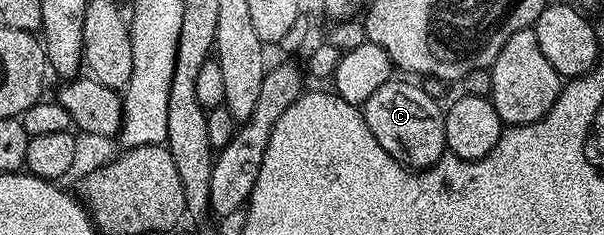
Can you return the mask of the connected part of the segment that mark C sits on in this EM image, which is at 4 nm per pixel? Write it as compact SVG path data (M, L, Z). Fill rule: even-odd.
M393 79L382 84L376 91L362 104L362 112L366 119L366 127L370 127L370 131L374 135L374 139L378 139L378 143L382 143L382 147L391 155L394 160L401 161L413 171L421 169L429 169L433 163L439 161L445 156L446 146L444 144L444 115L445 110L440 109L440 105L423 89L420 85L415 85L415 80L404 79L408 81L399 81Z

